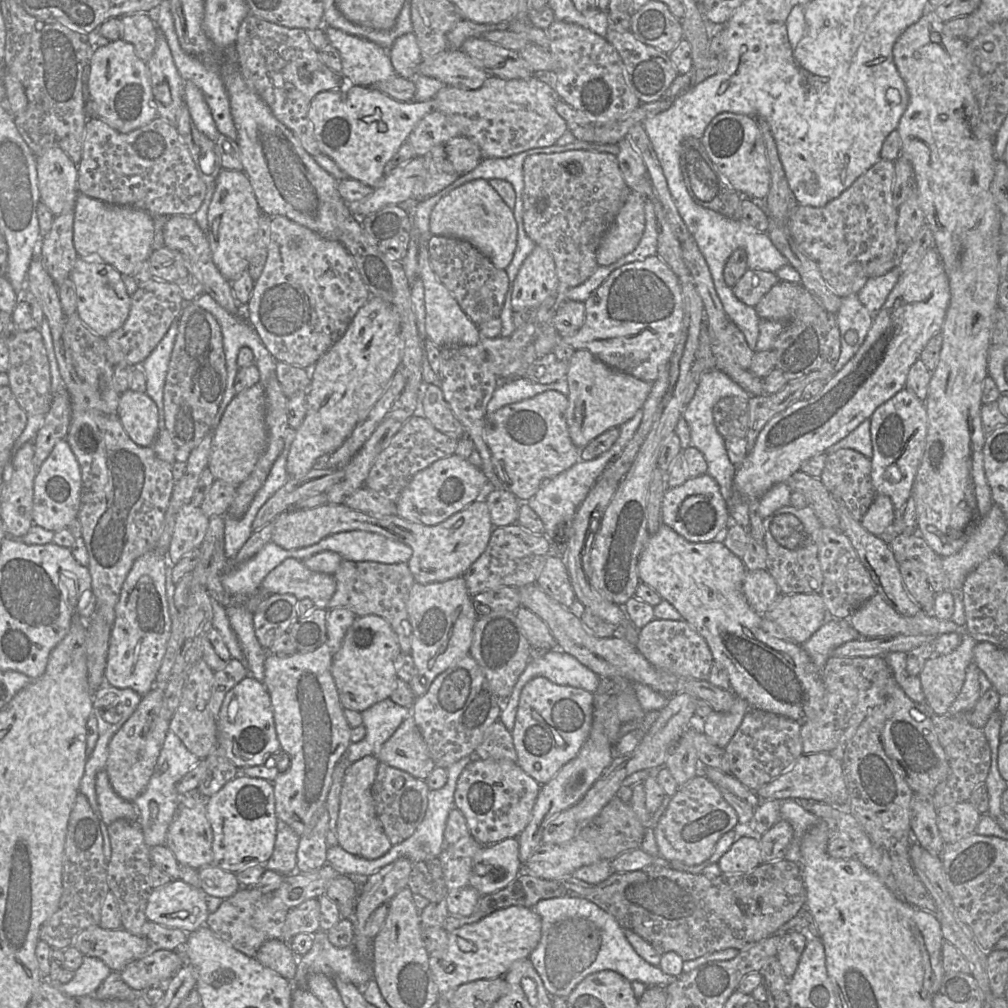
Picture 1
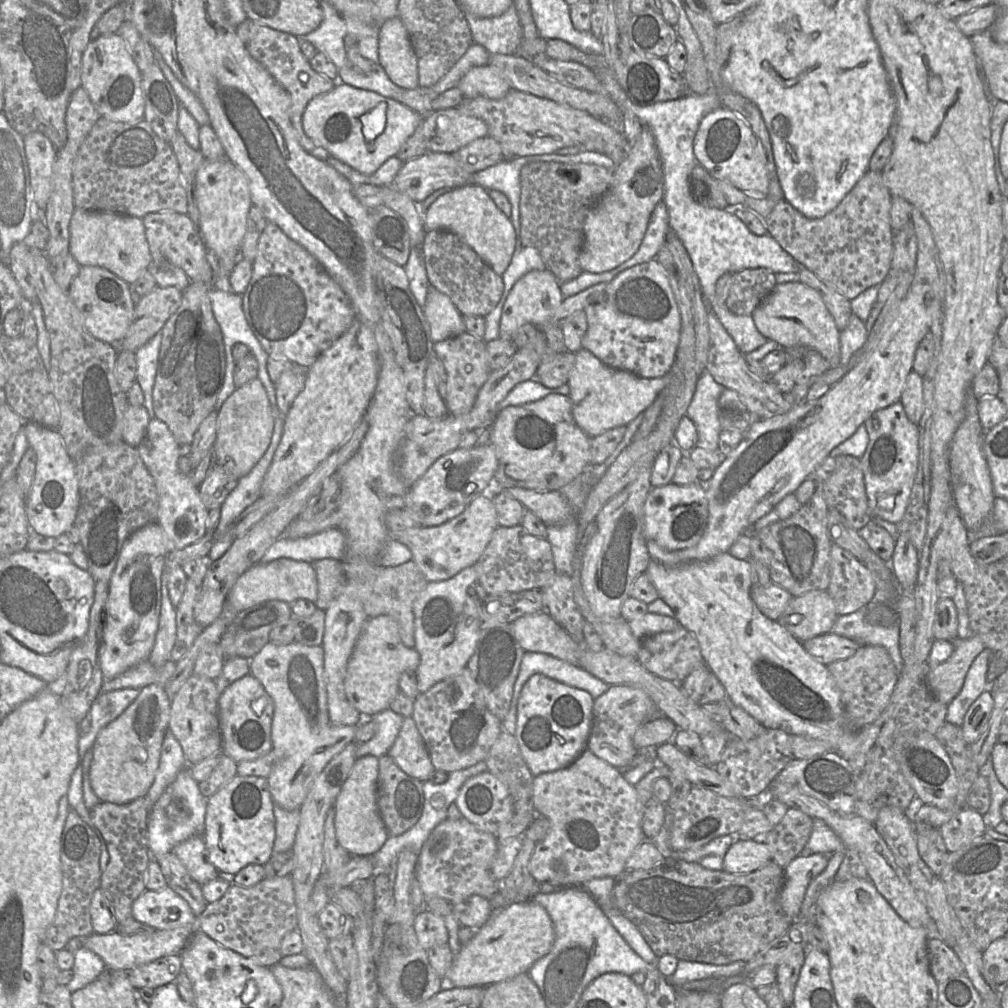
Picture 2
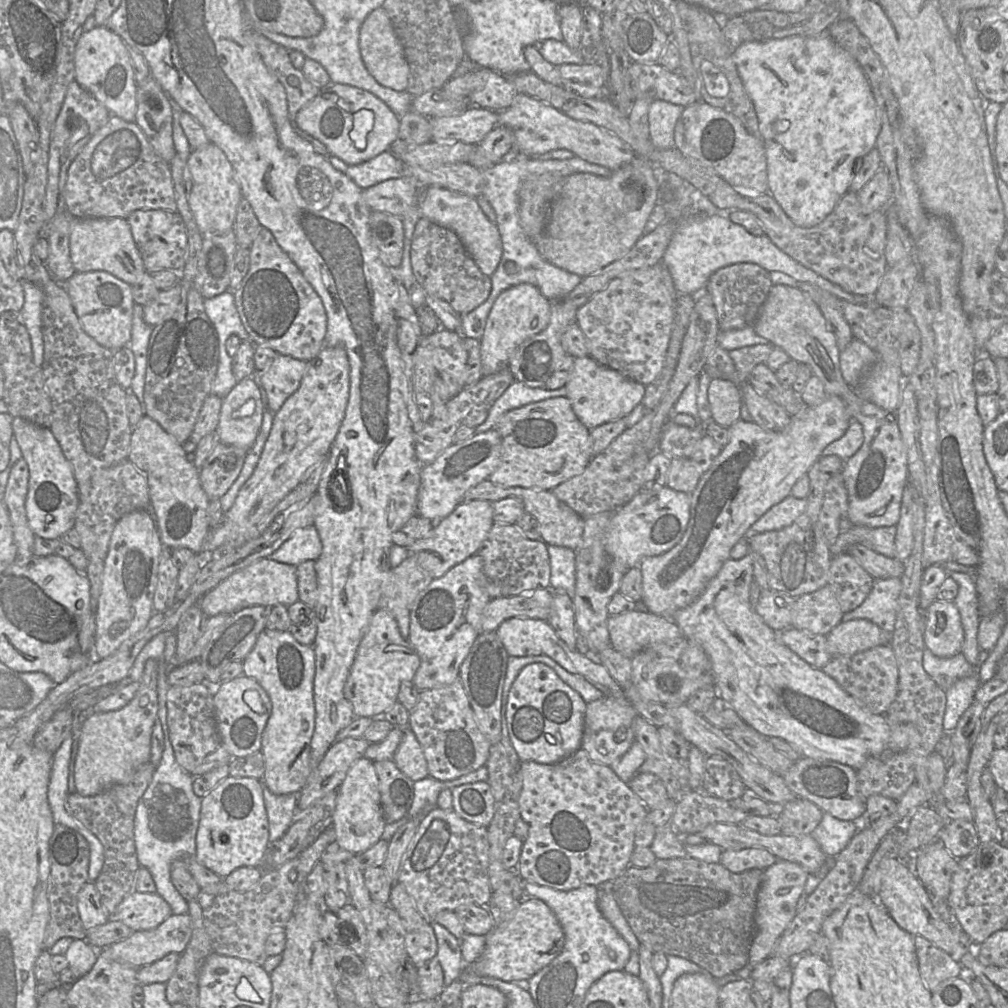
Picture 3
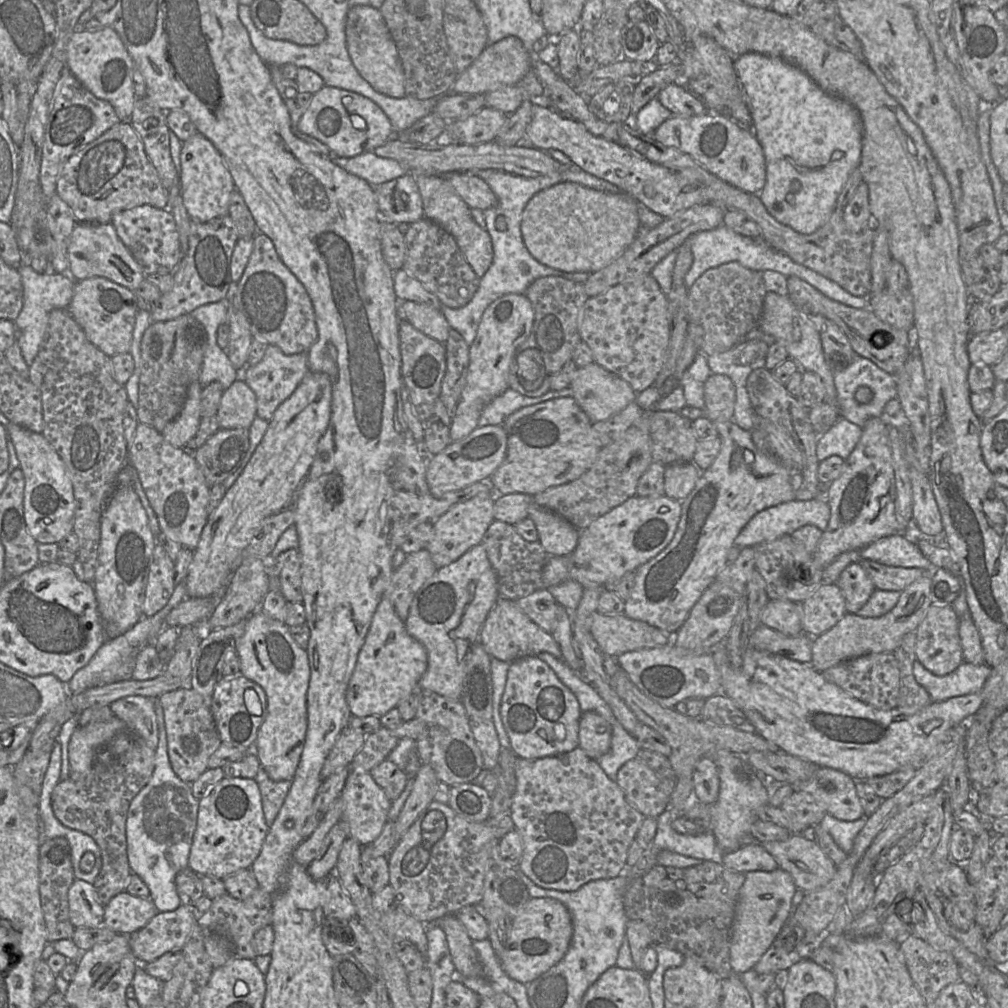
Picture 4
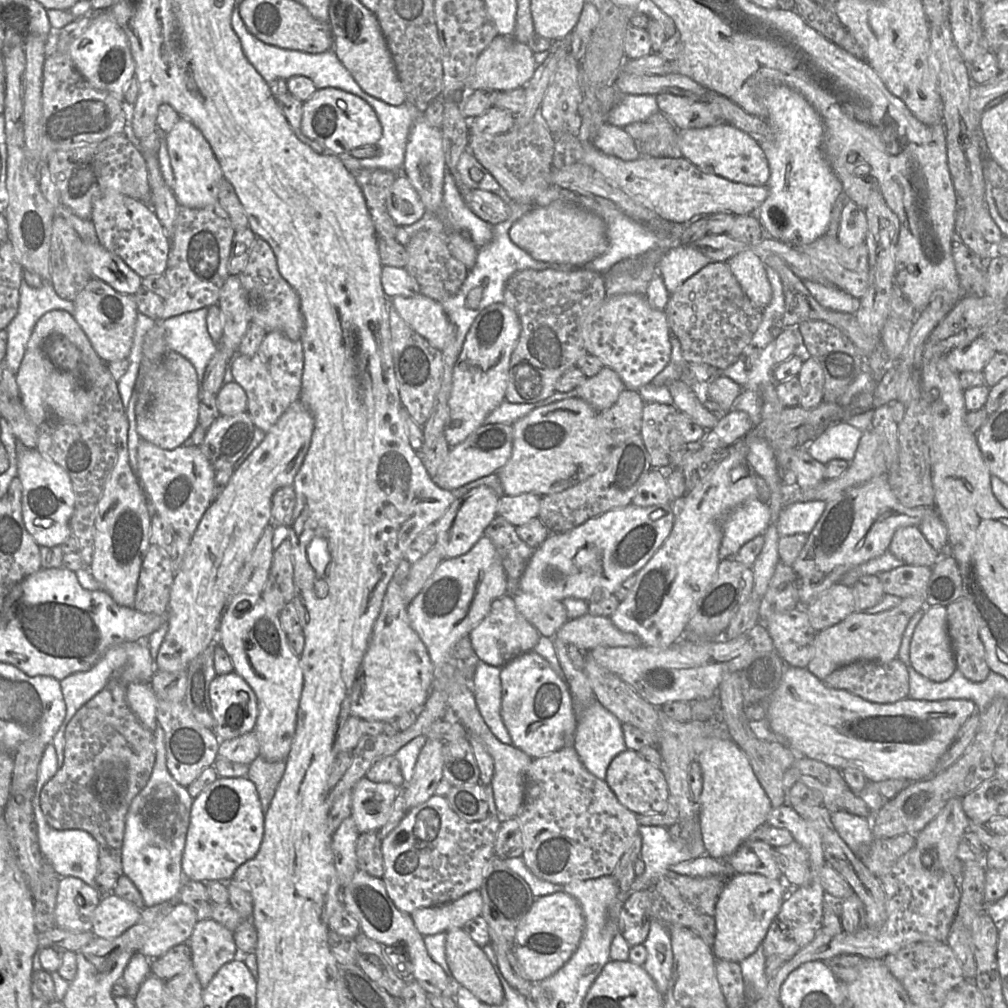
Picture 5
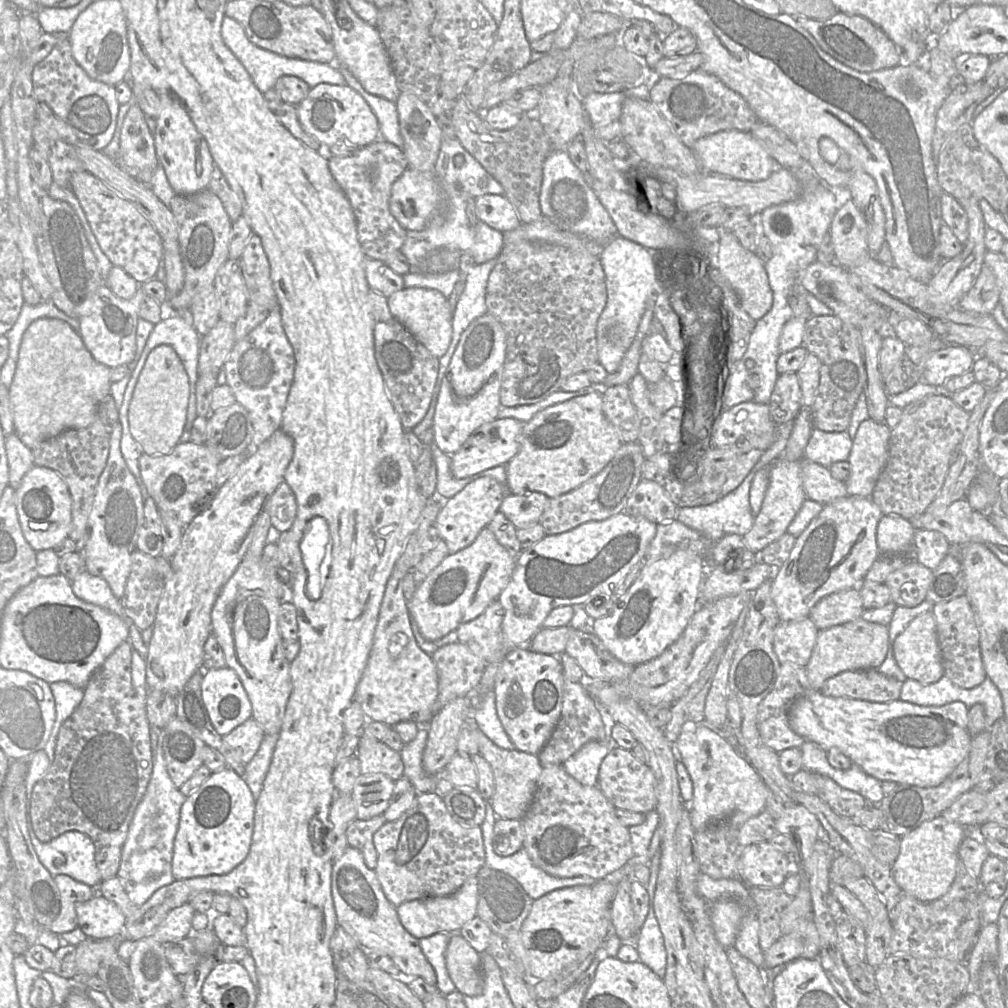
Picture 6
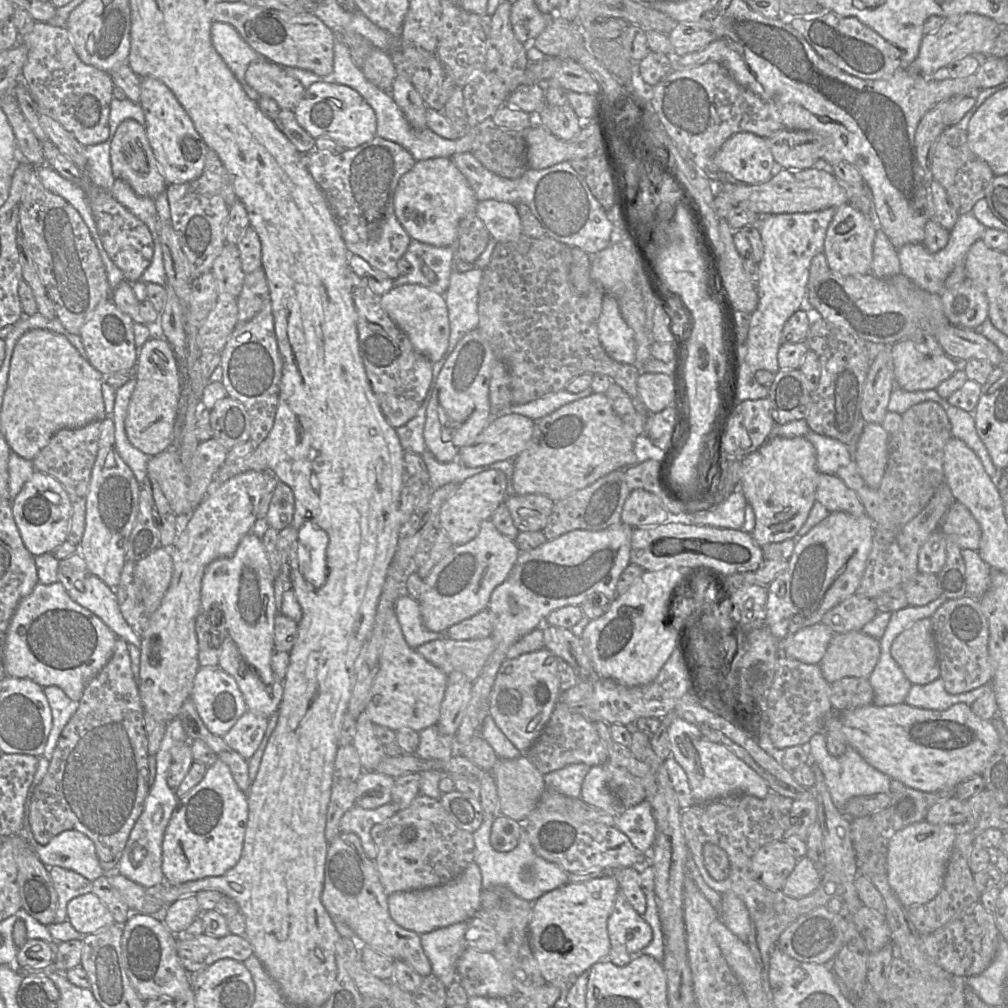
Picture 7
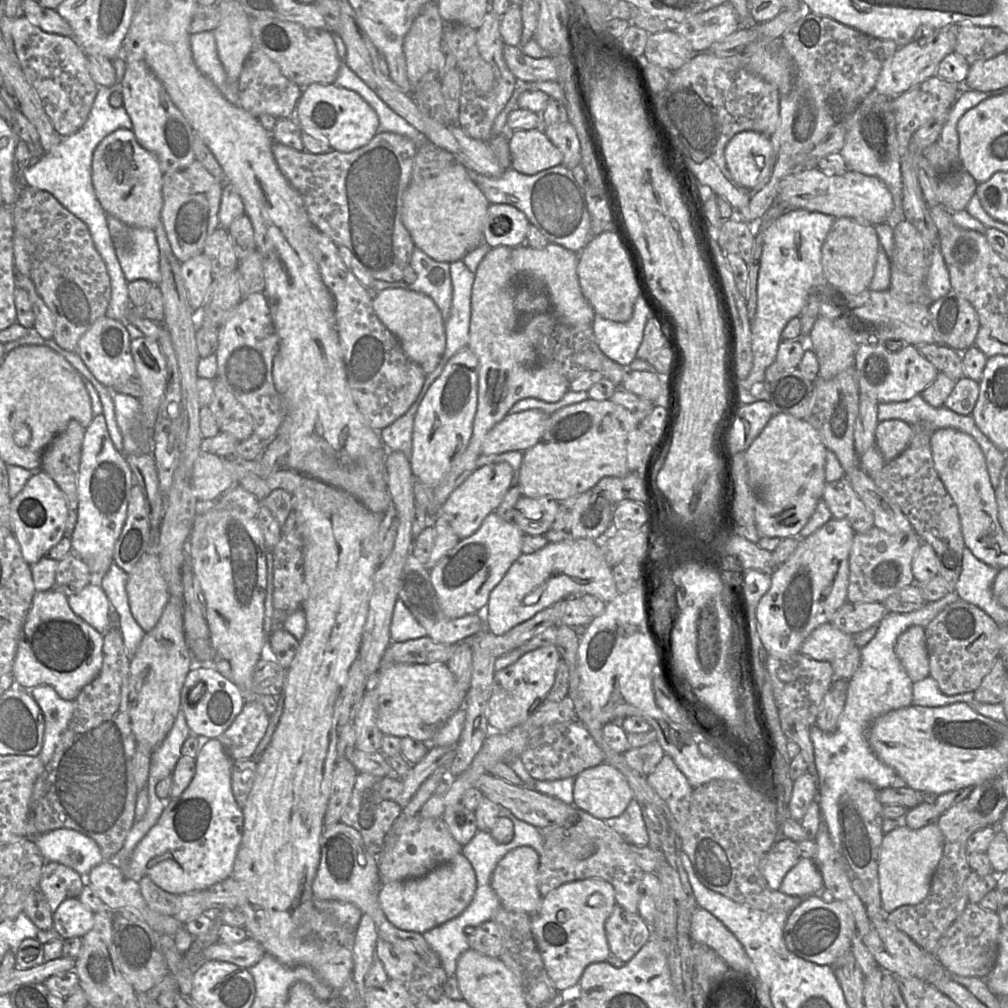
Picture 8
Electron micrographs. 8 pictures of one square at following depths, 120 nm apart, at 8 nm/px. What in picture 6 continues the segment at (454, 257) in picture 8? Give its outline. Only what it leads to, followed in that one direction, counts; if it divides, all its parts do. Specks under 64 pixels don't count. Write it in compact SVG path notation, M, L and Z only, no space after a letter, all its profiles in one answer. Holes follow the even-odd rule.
M407 169L393 184L390 211L407 231L425 229L443 199L433 173Z

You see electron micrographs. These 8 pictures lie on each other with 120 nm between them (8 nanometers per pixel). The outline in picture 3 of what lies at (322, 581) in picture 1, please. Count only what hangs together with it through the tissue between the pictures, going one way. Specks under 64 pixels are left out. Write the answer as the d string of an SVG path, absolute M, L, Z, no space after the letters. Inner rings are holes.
M267 557L230 575L204 594L199 604L204 613L212 617L220 613L233 614L240 609L252 606L272 607L277 604L290 606L297 601L299 601L299 594L296 566L280 563Z

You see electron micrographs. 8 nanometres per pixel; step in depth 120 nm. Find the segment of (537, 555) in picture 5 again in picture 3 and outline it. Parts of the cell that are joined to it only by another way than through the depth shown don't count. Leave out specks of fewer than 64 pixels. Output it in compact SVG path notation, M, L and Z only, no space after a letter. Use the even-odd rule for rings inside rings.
M667 485L648 492L637 493L613 515L604 537L605 551L619 569L638 566L646 557L661 555L673 548L682 538L690 518L691 494L675 491Z

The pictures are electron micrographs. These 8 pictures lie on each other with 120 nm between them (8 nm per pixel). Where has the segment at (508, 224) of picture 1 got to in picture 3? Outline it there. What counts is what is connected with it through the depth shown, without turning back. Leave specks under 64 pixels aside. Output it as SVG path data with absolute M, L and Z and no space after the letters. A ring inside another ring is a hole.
M430 186L424 190L419 207L422 216L457 234L484 275L490 277L495 272L503 252L501 236L496 224L490 222L479 207L476 198L439 186Z

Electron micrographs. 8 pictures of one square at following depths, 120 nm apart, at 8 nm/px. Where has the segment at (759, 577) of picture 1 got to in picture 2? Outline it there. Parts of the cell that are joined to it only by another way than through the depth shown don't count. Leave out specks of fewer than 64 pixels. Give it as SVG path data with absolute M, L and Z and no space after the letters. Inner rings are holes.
M770 582L765 586L751 586L751 598L761 613L777 621L792 599L792 595L781 586Z

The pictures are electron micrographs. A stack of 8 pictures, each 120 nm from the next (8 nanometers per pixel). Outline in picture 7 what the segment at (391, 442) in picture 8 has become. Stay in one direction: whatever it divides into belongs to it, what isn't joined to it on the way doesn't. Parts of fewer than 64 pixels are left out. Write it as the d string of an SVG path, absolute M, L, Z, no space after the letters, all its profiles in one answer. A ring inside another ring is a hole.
M432 390L427 391L427 395L416 415L405 425L396 429L396 433L404 451L411 451L422 455L427 449L424 440L424 426L426 421L426 411L432 393Z

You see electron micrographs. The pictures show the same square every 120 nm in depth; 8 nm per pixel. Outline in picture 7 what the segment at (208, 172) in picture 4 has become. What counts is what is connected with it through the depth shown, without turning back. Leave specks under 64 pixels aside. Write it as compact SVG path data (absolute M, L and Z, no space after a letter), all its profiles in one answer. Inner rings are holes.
M144 77L141 79L138 104L145 116L144 127L149 144L167 184L181 184L197 179L205 170L208 147L173 93L160 80Z

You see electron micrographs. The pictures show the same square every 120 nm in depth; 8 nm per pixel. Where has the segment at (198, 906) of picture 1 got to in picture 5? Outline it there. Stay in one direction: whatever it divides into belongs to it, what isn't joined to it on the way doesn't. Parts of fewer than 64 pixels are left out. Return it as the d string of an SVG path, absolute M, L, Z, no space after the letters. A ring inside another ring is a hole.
M113 893L102 894L94 910L91 932L94 938L115 938L133 926L141 909Z

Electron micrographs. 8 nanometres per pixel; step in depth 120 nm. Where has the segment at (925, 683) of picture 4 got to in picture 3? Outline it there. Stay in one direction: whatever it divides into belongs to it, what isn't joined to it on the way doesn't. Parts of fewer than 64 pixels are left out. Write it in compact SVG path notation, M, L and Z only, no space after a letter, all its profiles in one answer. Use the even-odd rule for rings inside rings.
M925 648L923 668L940 688L947 690L957 680L977 672L978 666L972 666L962 653L940 658Z

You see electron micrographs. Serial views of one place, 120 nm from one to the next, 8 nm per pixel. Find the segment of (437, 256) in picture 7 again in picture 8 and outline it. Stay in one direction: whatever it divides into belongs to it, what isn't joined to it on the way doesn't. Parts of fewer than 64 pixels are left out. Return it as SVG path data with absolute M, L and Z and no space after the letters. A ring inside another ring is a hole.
M415 247L410 265L417 274L414 283L375 280L371 291L376 294L389 288L399 288L423 293L435 302L445 323L452 303L450 263L435 261L420 248Z

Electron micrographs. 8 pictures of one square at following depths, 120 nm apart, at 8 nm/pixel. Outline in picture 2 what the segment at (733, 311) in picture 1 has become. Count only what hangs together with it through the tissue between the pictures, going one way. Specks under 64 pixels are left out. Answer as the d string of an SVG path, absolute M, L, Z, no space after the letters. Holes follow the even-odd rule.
M710 300L710 307L743 355L767 342L768 339L756 328L752 315L735 315L727 309L723 302L719 303L718 308L715 300Z

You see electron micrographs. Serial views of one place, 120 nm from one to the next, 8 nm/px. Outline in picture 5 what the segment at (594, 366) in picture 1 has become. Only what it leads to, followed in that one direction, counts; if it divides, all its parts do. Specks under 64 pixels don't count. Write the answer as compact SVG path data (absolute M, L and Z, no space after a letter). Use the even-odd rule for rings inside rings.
M604 367L597 375L586 378L576 390L577 397L587 402L597 412L611 408L626 389L619 375Z

